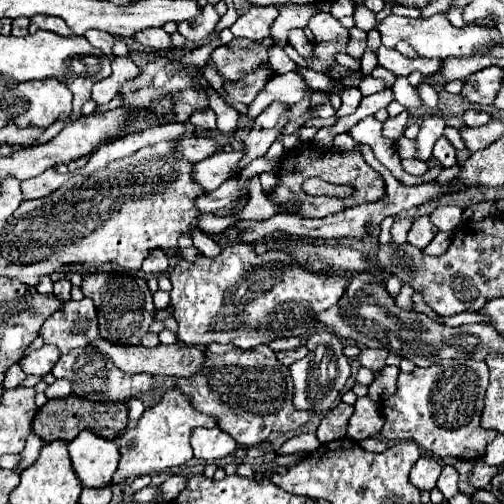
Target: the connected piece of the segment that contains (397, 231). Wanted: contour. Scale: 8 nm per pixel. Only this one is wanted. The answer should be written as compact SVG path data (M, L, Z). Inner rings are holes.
M414 218L395 220L391 228L391 241L395 244L404 244L413 222Z

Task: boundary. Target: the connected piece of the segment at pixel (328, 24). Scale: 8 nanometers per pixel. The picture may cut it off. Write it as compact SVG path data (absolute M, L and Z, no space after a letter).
M319 12L309 20L307 26L313 34L313 40L309 42L313 48L313 56L307 58L307 68L321 72L327 76L327 72L333 68L335 54L345 52L349 44L349 34L341 26L339 20L335 20L327 12Z

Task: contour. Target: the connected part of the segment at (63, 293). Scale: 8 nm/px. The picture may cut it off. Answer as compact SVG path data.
M61 278L61 280L55 280L53 282L53 292L63 298L63 300L71 300L69 292L71 292L71 282L67 278Z

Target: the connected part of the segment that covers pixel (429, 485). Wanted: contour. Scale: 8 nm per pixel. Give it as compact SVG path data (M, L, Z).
M421 456L413 464L409 478L419 490L433 490L439 474L441 474L441 464L435 462L431 456Z

